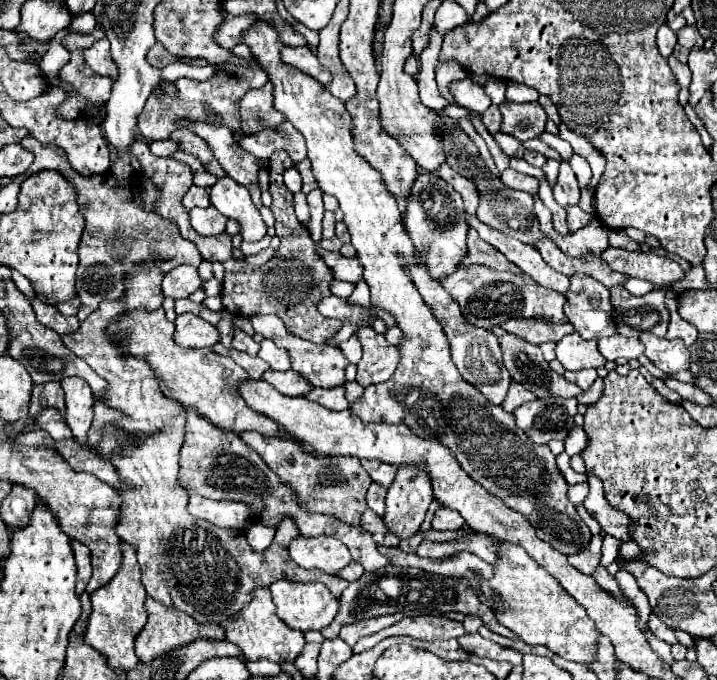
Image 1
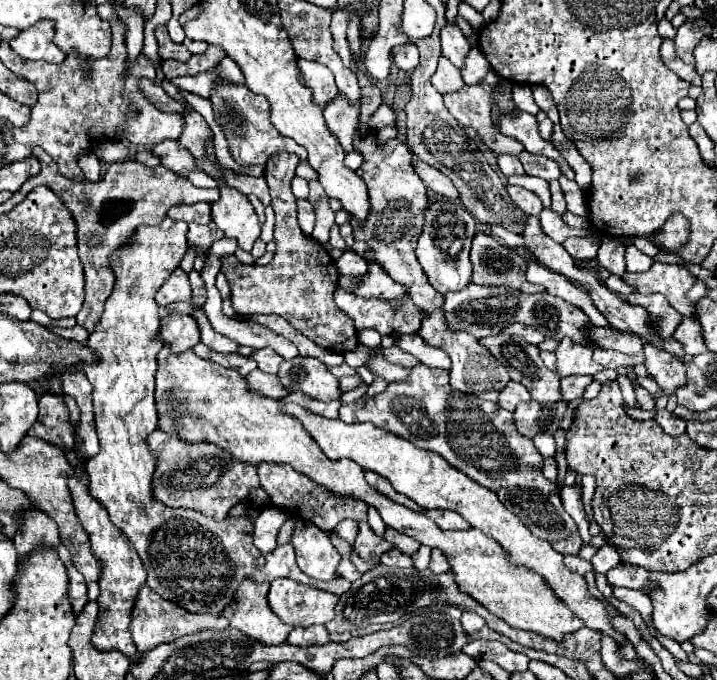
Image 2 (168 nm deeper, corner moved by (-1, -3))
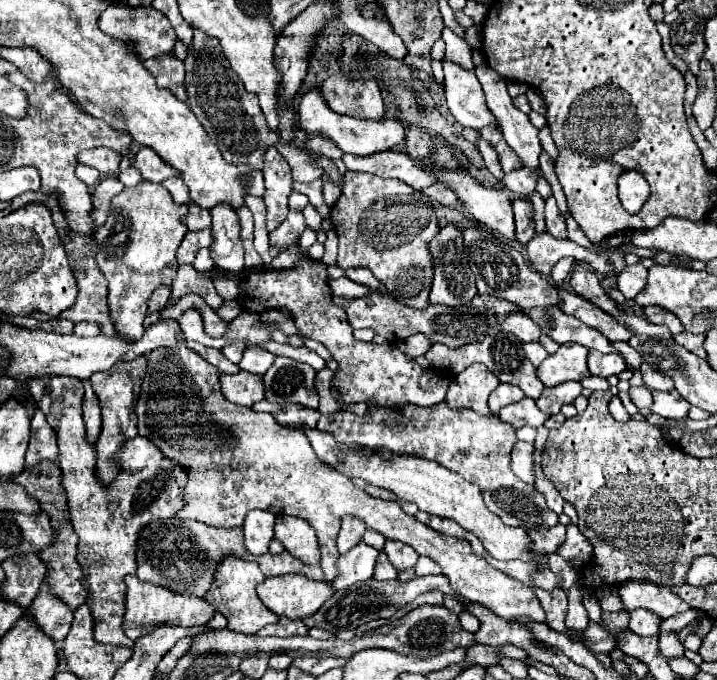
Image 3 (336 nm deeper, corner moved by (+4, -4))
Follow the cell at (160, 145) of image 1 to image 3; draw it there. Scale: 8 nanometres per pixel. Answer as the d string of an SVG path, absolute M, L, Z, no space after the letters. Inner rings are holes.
M128 166L126 170L122 170L122 172L120 172L118 180L120 180L124 186L136 186L136 184L138 184L142 178L140 178L140 172L138 172L136 168Z

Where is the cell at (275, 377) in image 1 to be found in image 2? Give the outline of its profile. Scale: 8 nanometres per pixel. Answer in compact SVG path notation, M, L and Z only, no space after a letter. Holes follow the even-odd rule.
M255 369L253 373L249 373L247 381L249 381L249 387L253 391L261 391L261 393L265 393L271 399L283 399L283 397L289 395L289 391L281 385L277 375L263 373L261 369Z

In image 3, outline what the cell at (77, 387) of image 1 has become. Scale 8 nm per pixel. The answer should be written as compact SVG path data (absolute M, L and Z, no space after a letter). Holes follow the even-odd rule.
M82 380L84 384L84 422L86 422L86 430L88 430L88 438L92 442L96 442L96 438L100 436L102 430L102 416L100 416L100 406L98 406L98 398L90 386L88 380Z

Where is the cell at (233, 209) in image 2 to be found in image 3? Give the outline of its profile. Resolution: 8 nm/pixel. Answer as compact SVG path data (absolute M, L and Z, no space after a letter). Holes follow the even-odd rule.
M228 204L214 206L212 214L212 246L210 256L224 274L240 274L244 270L244 248L240 240L240 220Z

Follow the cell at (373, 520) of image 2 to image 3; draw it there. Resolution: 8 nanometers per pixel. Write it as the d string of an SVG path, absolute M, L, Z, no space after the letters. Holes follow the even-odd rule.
M368 530L368 532L364 534L364 542L366 542L368 546L376 548L376 550L382 550L382 548L384 548L384 542L386 542L386 538L384 538L382 534L376 534L374 530Z

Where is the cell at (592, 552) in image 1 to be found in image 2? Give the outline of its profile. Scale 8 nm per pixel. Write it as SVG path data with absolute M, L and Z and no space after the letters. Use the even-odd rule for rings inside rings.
M567 555L567 557L563 559L563 563L565 563L571 571L575 571L575 573L579 573L579 575L585 575L585 573L591 573L591 571L593 571L591 561L585 561L585 559L581 559L581 557Z

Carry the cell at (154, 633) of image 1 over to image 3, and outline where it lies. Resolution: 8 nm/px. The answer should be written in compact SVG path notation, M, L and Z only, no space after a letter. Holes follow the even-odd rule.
M126 576L126 614L124 614L124 632L130 640L148 634L152 626L170 624L170 626L206 626L214 616L214 606L206 598L194 594L178 594L164 586L142 582L138 576Z

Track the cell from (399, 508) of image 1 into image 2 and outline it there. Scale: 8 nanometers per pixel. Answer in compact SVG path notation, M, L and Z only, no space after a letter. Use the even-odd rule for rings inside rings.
M387 527L387 531L385 531L383 537L385 537L389 543L393 543L401 553L411 555L411 553L415 553L415 551L419 549L419 543L417 543L415 539L411 539L409 535L403 535L403 533L395 531L395 529L389 529L389 527Z

